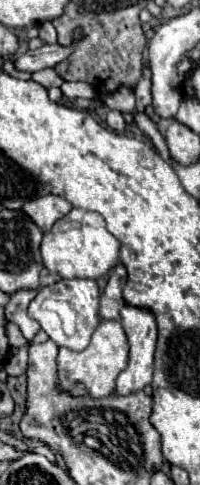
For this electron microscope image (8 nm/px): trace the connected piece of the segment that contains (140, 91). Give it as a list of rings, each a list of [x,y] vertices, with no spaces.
[[[148,66],[144,68],[144,78],[136,86],[134,96],[136,96],[136,112],[142,114],[146,110],[146,106],[150,106],[150,100],[152,100],[152,96],[150,96],[150,68]]]

